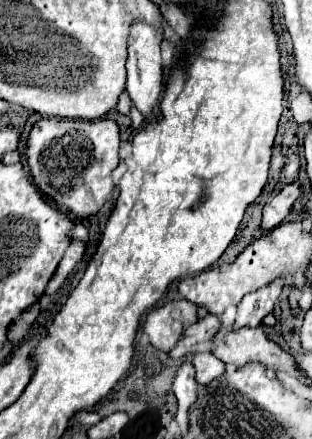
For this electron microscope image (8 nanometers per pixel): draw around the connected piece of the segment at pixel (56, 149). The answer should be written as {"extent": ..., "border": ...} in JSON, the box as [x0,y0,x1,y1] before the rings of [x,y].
{"extent":[28,118,118,218],"border":[[[42,118],[28,136],[28,166],[34,184],[46,198],[76,218],[94,216],[114,190],[112,170],[118,166],[118,124],[114,120],[58,120]]]}

